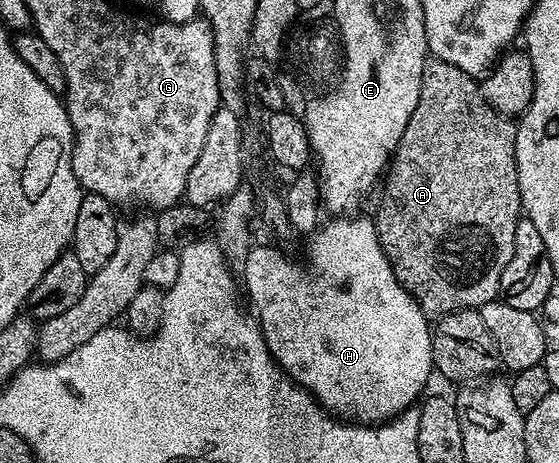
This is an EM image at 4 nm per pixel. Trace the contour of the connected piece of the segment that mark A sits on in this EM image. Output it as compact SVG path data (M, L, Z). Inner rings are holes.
M435 59L424 62L422 87L418 91L418 107L414 107L414 115L410 115L410 123L406 123L406 131L402 131L402 139L396 150L392 152L390 164L386 169L388 182L384 185L384 221L388 224L386 241L394 254L394 265L400 280L409 290L414 291L420 308L433 318L439 319L444 314L456 313L459 309L479 309L486 302L497 300L502 271L506 271L506 263L510 263L510 255L514 255L514 231L518 231L518 223L522 220L522 202L516 166L516 126L517 122L513 118L499 114L486 101L477 78L466 72L457 62ZM490 159L494 159L494 167L488 165ZM444 163L446 163L444 171L438 171L436 165L444 165Z

